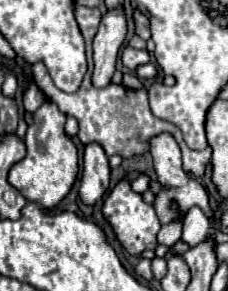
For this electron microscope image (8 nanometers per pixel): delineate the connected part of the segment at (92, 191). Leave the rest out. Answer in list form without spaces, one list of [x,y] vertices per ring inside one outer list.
[[[90,142],[84,148],[84,168],[80,180],[80,198],[84,204],[96,204],[108,190],[110,164],[108,154],[98,142]]]

